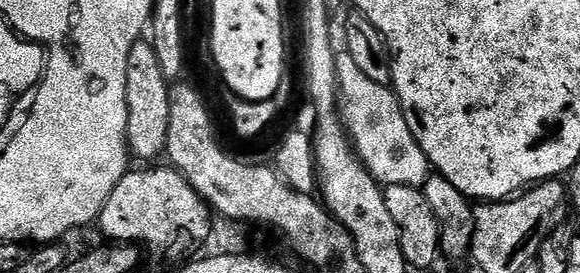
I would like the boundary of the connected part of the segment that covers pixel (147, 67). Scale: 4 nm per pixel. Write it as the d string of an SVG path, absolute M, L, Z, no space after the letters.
M140 40L129 48L129 64L125 64L125 100L129 104L129 128L127 148L132 155L140 158L140 163L151 164L158 154L167 149L169 136L169 108L172 87L161 70L157 53L150 41Z

